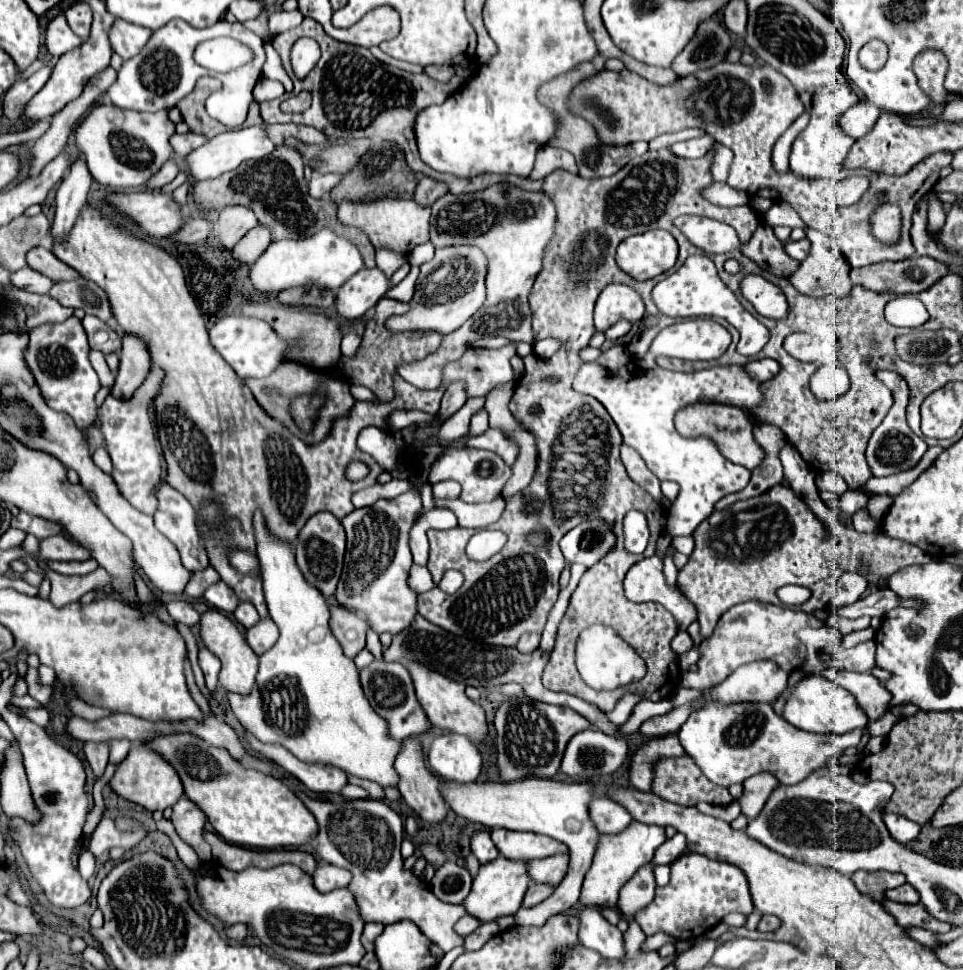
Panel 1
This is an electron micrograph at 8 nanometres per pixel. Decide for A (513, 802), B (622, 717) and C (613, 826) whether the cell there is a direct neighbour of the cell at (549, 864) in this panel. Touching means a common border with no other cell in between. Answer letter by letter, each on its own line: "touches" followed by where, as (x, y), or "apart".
A: touches (566, 871)
B: apart
C: apart

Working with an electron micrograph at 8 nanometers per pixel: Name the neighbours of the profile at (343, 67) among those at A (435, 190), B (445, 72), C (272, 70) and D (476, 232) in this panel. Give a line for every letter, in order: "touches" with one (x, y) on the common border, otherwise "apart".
A: touches (435, 178)
B: touches (438, 79)
C: touches (280, 59)
D: touches (472, 191)

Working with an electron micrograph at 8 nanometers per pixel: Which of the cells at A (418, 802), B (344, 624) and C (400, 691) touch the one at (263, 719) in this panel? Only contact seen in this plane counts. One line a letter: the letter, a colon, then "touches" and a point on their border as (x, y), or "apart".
A: touches (393, 764)
B: touches (335, 636)
C: touches (375, 710)

